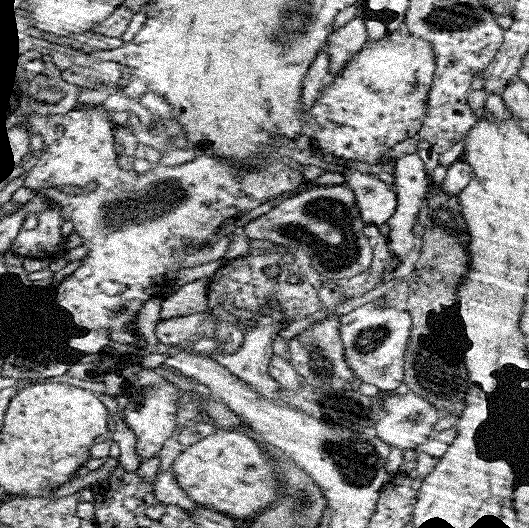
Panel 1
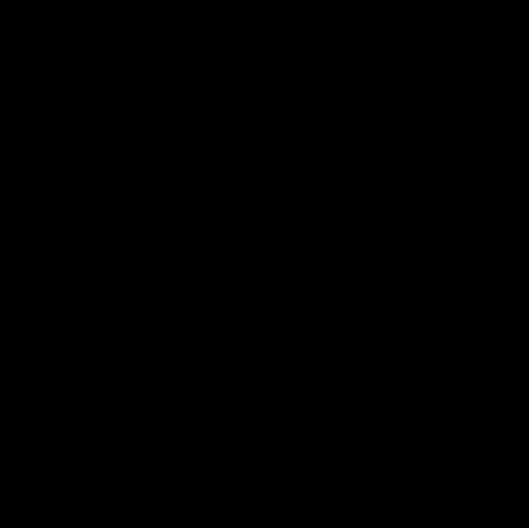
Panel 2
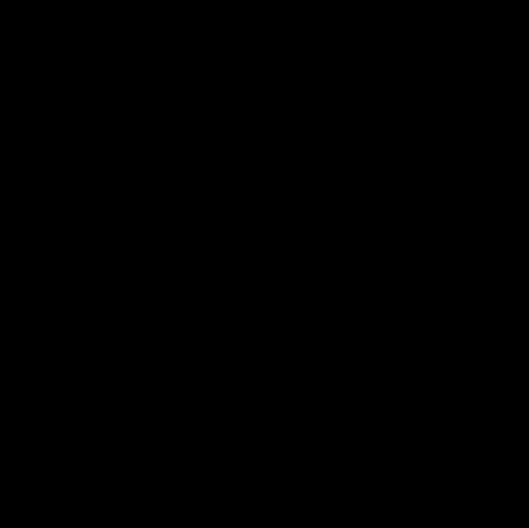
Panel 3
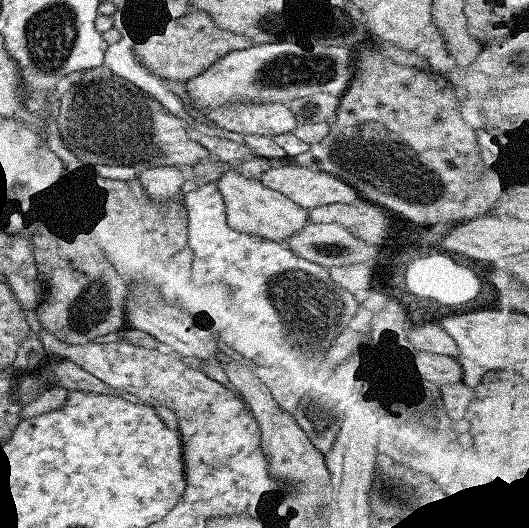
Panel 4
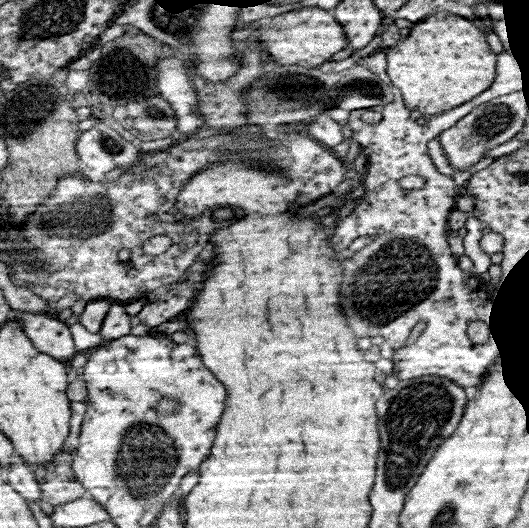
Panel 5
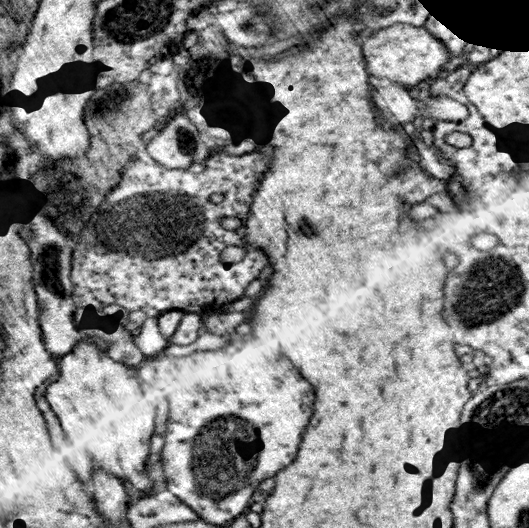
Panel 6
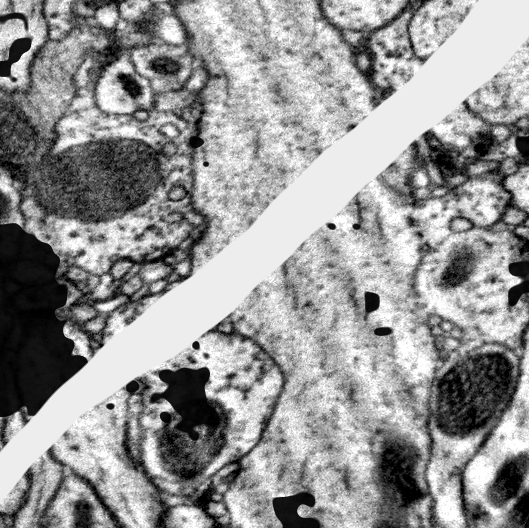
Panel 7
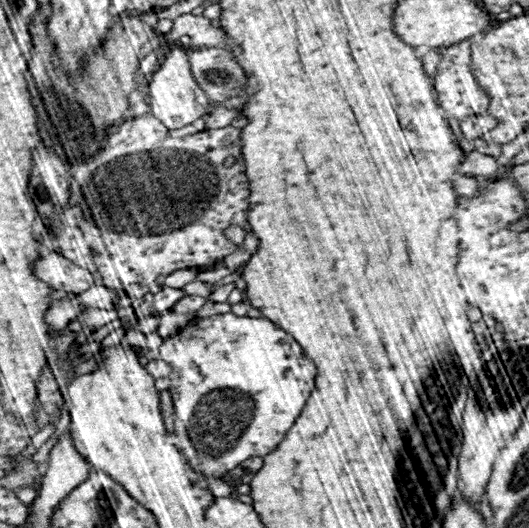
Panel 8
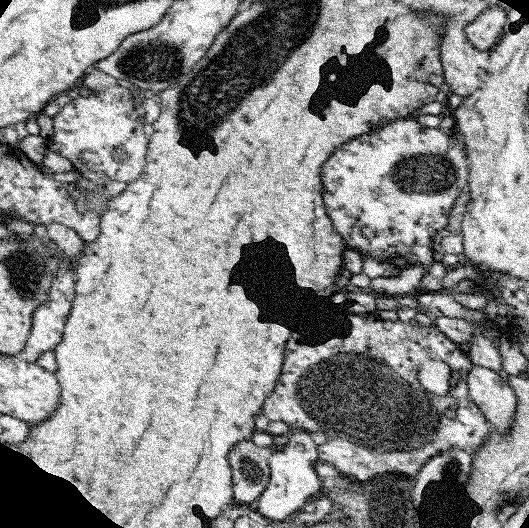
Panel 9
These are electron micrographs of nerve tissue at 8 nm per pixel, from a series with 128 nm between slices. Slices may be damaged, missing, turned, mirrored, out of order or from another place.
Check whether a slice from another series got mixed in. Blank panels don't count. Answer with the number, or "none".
4

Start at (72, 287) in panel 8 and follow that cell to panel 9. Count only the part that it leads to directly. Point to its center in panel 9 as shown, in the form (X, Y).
(490, 391)

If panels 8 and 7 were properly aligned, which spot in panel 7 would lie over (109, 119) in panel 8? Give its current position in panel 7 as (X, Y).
(50, 111)

